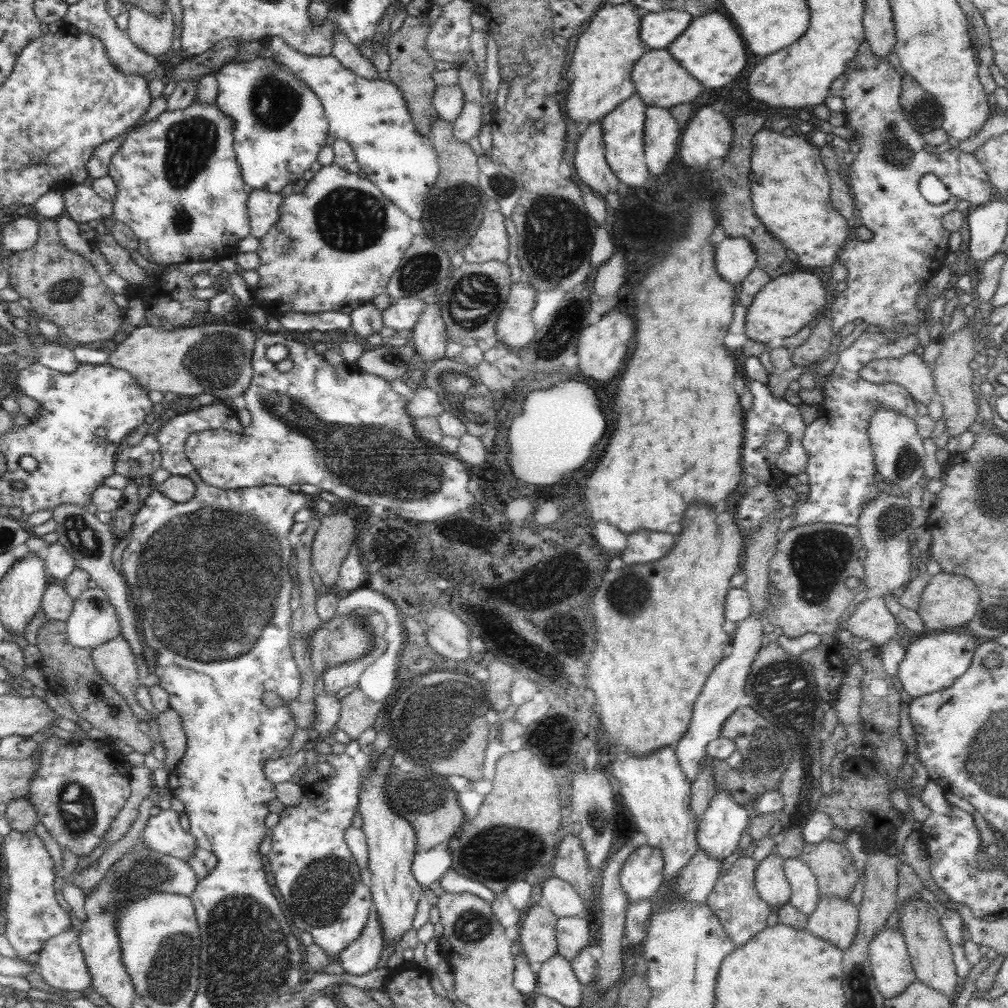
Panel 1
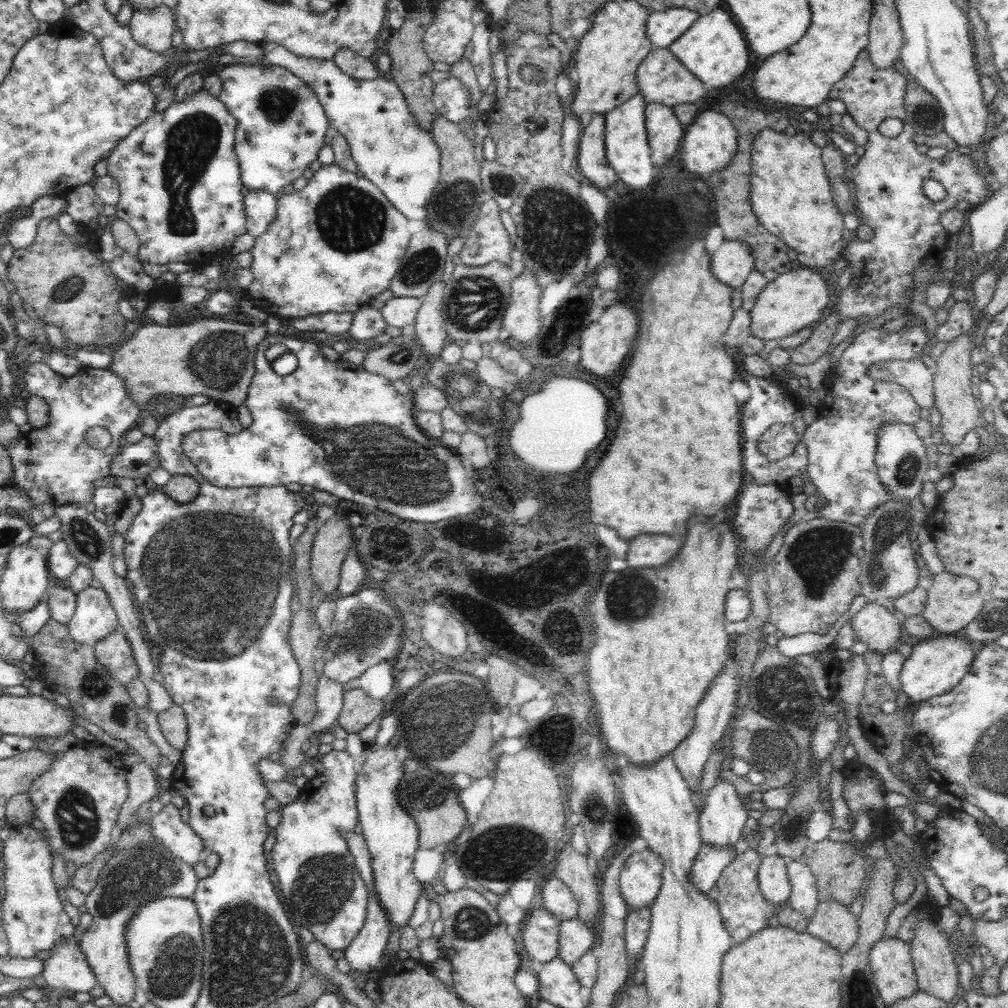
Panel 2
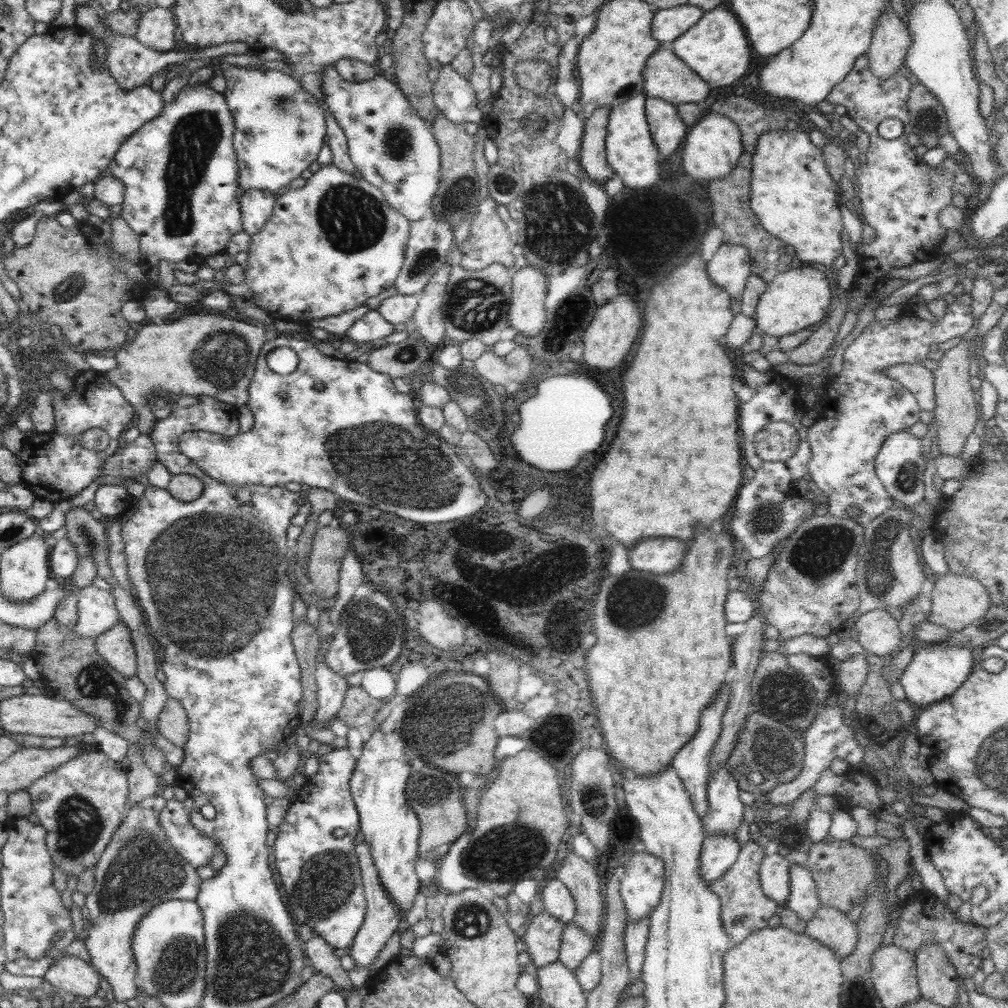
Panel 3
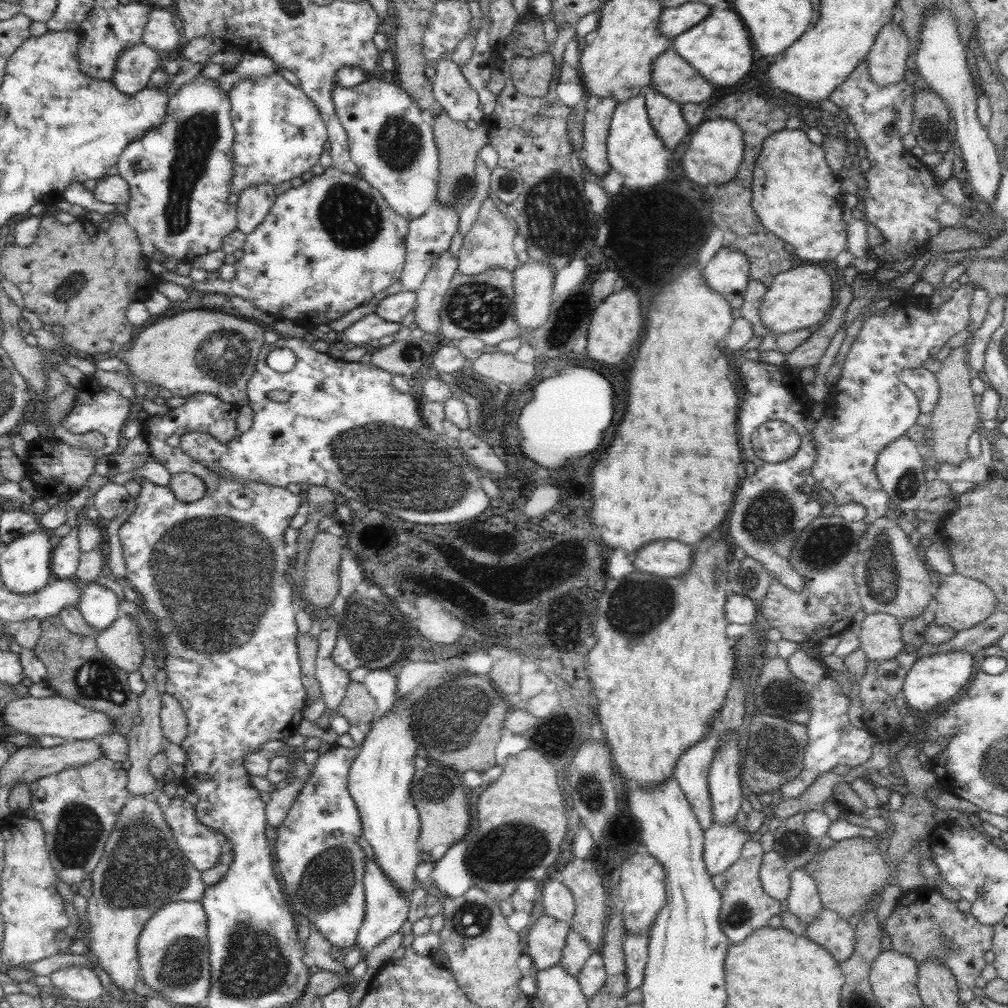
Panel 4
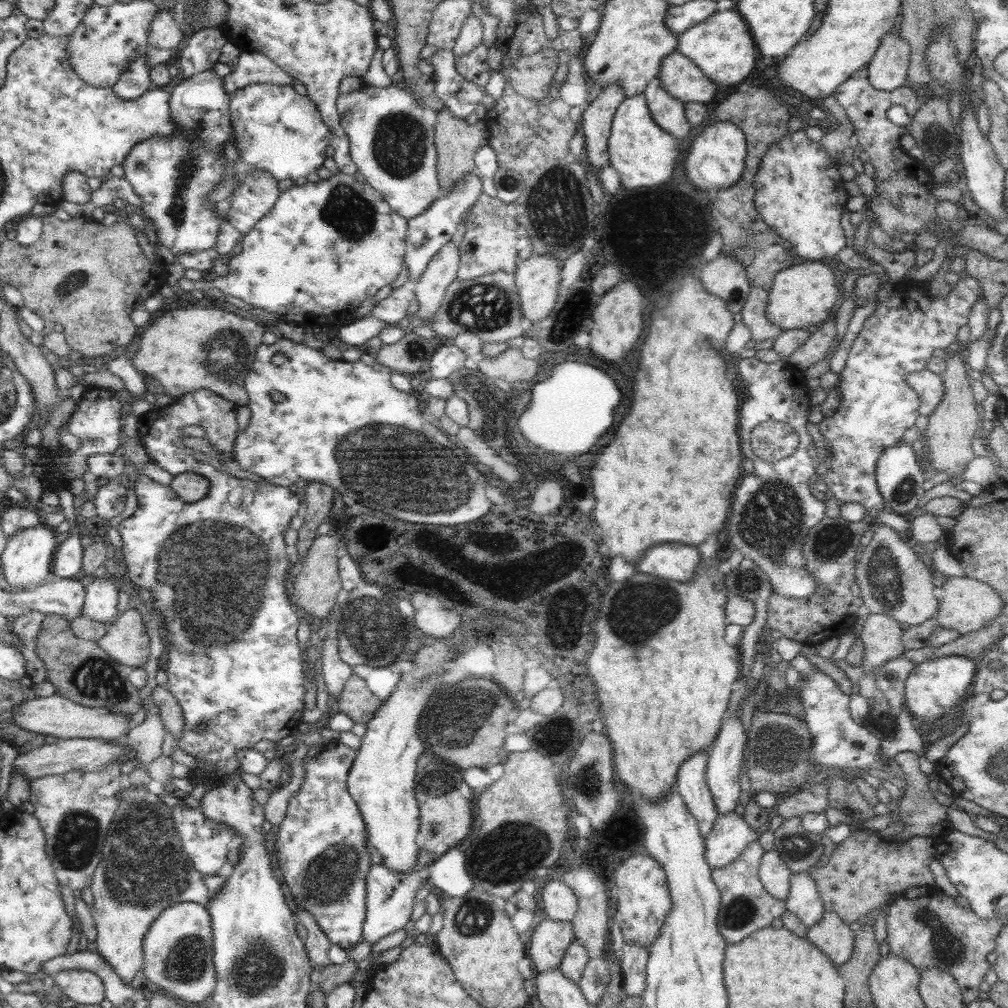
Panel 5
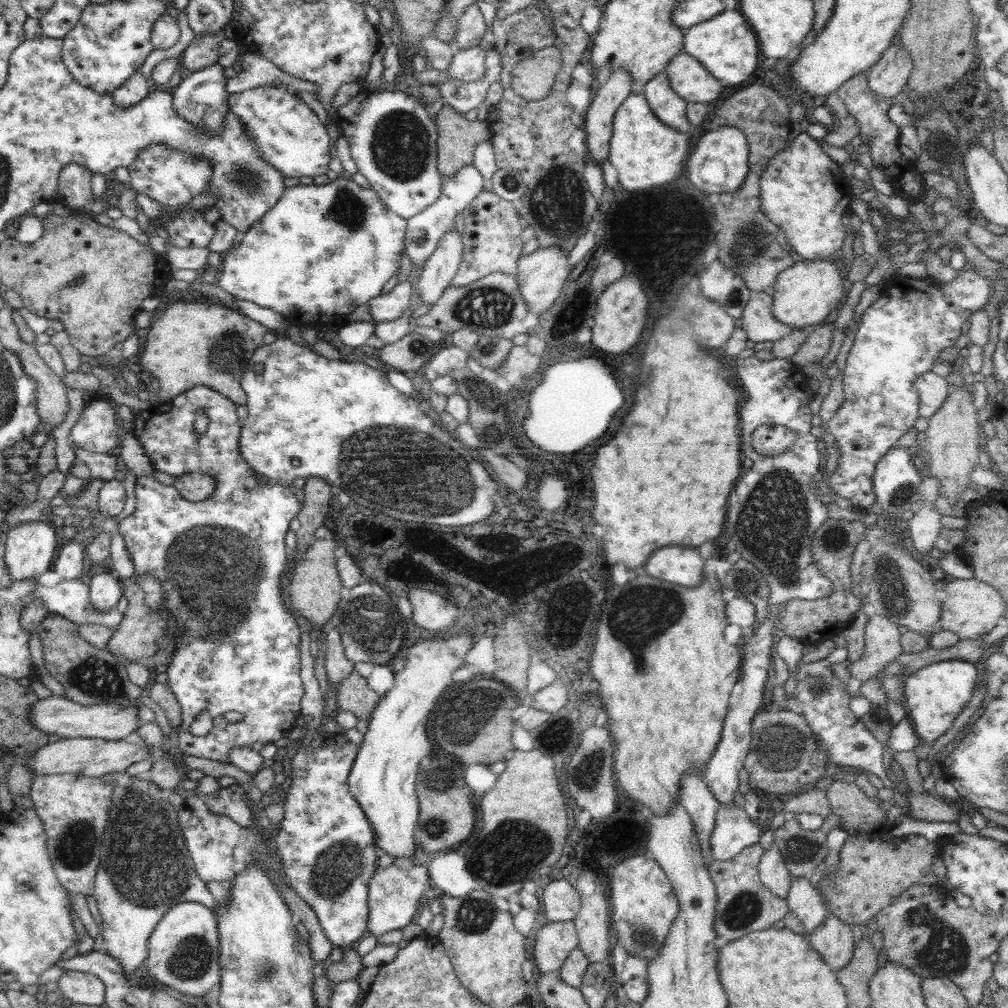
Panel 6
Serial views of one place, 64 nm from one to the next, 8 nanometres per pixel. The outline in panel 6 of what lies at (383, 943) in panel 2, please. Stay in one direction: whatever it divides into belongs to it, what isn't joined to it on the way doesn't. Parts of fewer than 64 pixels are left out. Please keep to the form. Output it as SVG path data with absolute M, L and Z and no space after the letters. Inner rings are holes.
M425 864L414 865L408 871L390 865L388 868L378 867L375 876L369 883L368 905L370 917L366 926L366 935L381 936L392 929L404 928L411 924L418 913L425 893L431 888L431 879L428 877Z

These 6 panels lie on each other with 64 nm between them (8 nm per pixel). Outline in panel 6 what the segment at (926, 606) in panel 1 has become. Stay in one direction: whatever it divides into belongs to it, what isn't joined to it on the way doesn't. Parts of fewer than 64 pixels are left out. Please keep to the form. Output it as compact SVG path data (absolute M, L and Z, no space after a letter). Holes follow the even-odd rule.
M976 578L950 580L946 584L947 597L941 603L941 618L938 626L958 634L962 640L976 640L988 634L1001 622L1005 622L1006 601L991 584L986 584Z

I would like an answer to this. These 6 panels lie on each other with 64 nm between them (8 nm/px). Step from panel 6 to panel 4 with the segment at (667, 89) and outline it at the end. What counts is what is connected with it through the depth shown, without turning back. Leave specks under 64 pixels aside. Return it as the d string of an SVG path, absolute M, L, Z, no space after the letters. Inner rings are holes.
M648 85L644 95L648 118L652 127L664 139L666 147L672 149L672 146L676 146L690 130L690 125L682 115L681 104L668 99L666 95L654 89L652 85Z

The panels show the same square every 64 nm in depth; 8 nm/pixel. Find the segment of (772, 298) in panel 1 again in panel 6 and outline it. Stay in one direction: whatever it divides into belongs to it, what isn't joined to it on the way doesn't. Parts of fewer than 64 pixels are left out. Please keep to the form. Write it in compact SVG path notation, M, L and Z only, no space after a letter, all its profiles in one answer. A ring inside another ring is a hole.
M803 259L786 267L777 275L774 286L772 313L778 321L795 327L818 324L830 316L845 295L844 277L836 262L830 259Z

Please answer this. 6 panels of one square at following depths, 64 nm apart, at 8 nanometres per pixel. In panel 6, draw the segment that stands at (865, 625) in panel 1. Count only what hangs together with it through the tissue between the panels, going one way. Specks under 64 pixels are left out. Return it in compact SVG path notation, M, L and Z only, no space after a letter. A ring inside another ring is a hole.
M871 613L864 626L864 654L848 665L851 676L863 683L877 678L884 666L903 653L900 635L898 626L890 619Z

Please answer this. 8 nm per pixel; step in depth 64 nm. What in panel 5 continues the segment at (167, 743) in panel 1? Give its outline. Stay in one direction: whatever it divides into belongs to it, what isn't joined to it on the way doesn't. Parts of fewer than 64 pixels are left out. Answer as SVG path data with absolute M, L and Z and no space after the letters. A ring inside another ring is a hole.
M158 685L151 696L151 700L159 710L165 731L172 733L176 740L180 739L180 735L184 732L185 720L183 710L175 696L162 685Z

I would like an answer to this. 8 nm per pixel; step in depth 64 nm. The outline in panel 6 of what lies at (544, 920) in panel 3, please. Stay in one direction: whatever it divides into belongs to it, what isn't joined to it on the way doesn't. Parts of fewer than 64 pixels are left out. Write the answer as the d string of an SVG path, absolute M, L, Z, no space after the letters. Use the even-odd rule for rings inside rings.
M548 921L540 928L534 939L535 970L540 973L560 970L564 960L575 949L578 949L579 939L574 921Z

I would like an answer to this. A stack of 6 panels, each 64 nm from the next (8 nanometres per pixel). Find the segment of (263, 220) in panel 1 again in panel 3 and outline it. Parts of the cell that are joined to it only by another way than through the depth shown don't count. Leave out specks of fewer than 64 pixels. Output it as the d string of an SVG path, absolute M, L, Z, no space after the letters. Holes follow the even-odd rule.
M250 189L240 193L240 214L242 214L242 231L254 235L270 219L277 193L268 190Z

